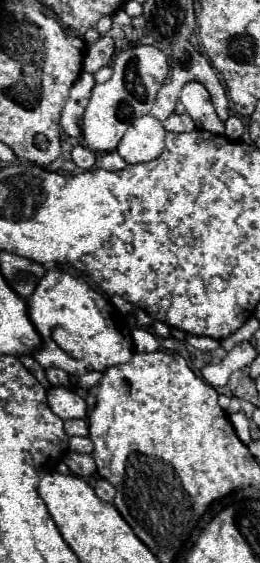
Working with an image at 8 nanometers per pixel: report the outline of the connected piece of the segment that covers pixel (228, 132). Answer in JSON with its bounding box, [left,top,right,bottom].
[225,117,243,141]

